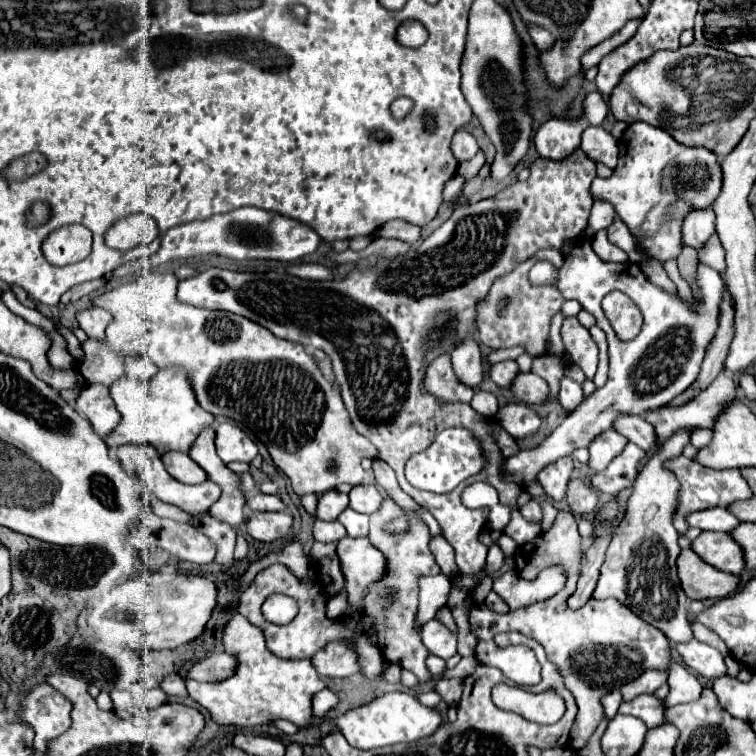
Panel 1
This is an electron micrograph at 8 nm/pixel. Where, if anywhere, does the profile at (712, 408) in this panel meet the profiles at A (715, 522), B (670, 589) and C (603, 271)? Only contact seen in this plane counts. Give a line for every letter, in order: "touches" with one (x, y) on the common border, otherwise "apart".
A: apart
B: touches (674, 433)
C: touches (655, 409)

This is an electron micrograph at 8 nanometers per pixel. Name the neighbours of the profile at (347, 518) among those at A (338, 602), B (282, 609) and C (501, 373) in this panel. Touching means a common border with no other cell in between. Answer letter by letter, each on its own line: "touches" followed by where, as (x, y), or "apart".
A: apart
B: apart
C: apart

